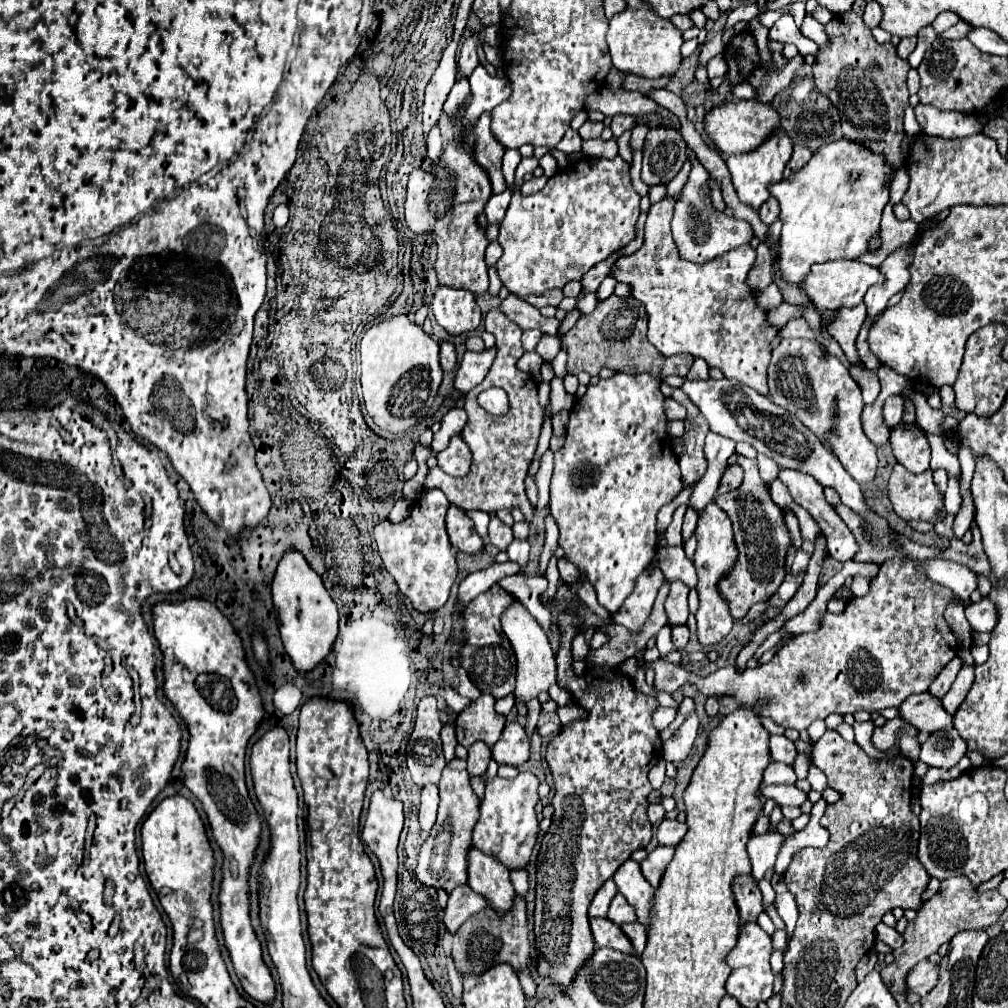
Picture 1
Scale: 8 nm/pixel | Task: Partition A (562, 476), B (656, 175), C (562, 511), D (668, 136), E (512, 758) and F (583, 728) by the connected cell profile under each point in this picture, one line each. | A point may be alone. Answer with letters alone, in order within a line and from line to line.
A C
B D
E
F

